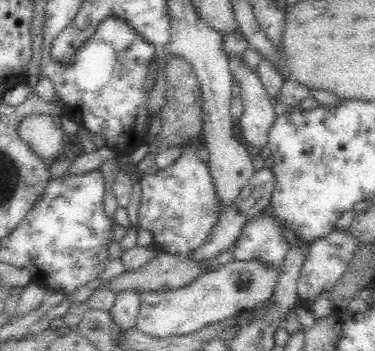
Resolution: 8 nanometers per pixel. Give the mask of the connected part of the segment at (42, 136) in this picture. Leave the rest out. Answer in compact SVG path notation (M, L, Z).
M51 113L27 114L18 123L19 136L44 161L53 162L62 150L64 132L58 127L57 117Z

